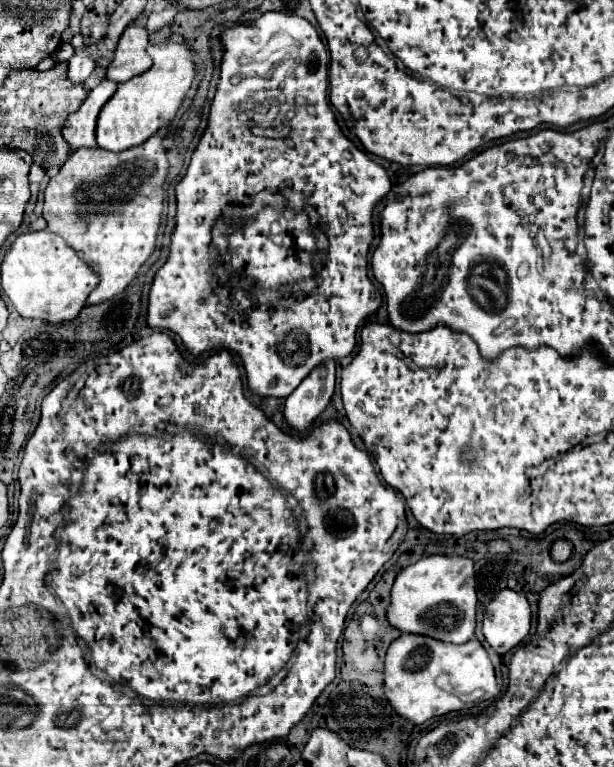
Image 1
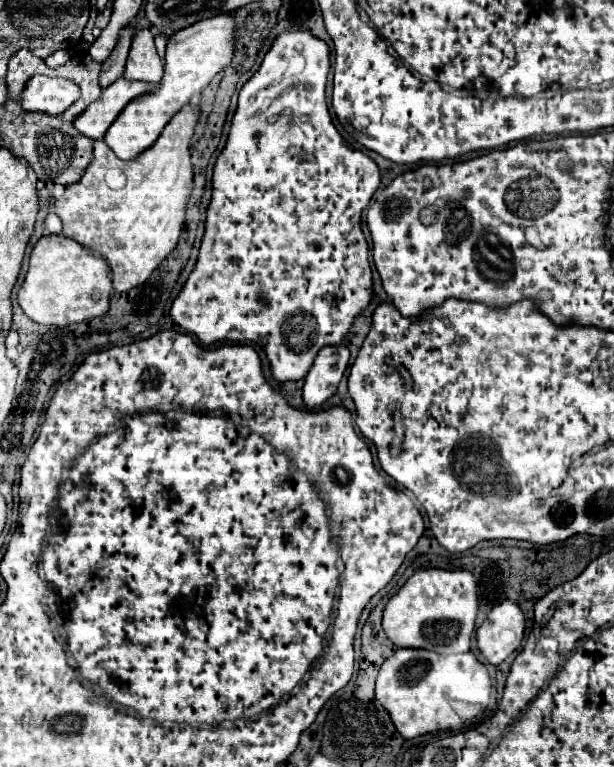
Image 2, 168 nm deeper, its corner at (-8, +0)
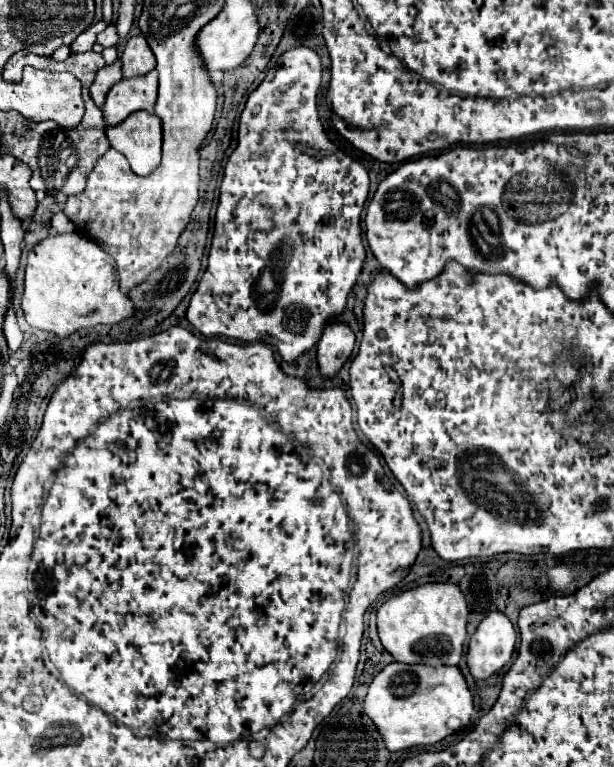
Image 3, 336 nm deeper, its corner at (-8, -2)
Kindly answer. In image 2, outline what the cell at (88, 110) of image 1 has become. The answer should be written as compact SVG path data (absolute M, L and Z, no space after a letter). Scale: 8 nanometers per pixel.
M120 77L112 85L108 85L102 91L102 97L86 107L84 113L74 121L74 127L86 135L88 139L104 139L106 129L112 125L112 121L118 117L118 113L126 107L128 101L132 101L138 95L156 91L158 83L144 83L144 81L128 81Z

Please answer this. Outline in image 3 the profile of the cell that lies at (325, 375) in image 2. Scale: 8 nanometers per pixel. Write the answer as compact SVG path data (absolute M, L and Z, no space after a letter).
M328 323L318 341L318 363L320 373L332 377L340 371L344 361L352 355L356 335L344 323Z

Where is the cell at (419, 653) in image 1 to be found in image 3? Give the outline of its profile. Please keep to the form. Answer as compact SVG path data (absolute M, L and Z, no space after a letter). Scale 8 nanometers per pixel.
M386 665L370 683L364 711L380 731L388 751L402 751L416 745L434 745L456 733L476 713L472 693L458 667L426 665Z

